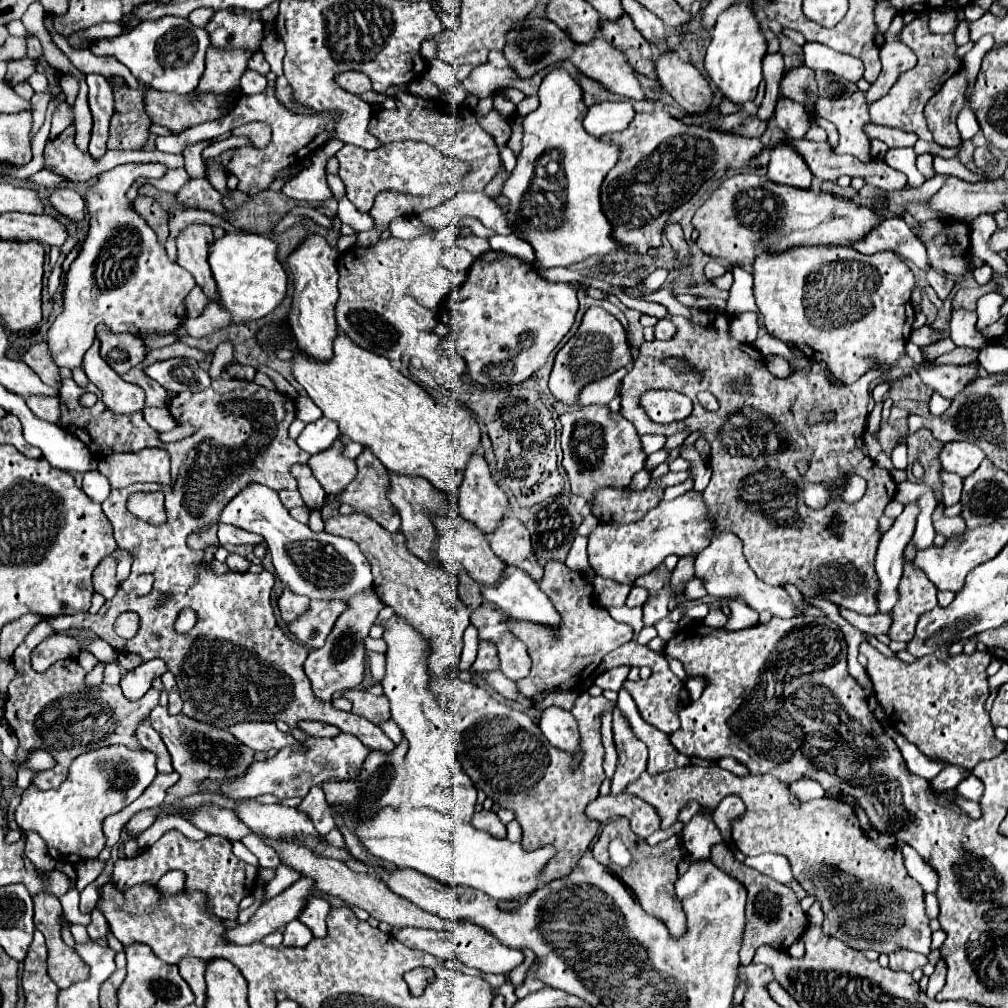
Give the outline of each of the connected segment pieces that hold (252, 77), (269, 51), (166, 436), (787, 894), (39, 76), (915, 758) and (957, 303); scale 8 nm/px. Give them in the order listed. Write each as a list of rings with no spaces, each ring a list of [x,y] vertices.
[[[245,71],[241,77],[241,89],[245,95],[253,95],[253,93],[263,93],[267,87],[267,79],[255,71]]]
[[[270,33],[262,39],[260,51],[270,64],[270,70],[277,77],[283,75],[283,58],[286,53],[283,41],[277,35]]]
[[[185,425],[185,427],[175,427],[173,431],[169,431],[169,433],[163,433],[163,435],[161,435],[161,439],[163,439],[165,443],[169,443],[169,441],[183,439],[183,437],[191,435],[191,431],[193,431],[193,427],[191,427],[191,425]]]
[[[717,843],[711,847],[711,857],[709,857],[721,871],[725,871],[727,875],[735,877],[739,883],[743,883],[743,887],[747,889],[747,905],[745,905],[745,929],[743,929],[743,937],[741,937],[741,949],[739,949],[739,959],[741,965],[749,965],[755,949],[761,945],[771,945],[777,951],[787,951],[805,931],[807,927],[807,915],[799,905],[797,895],[793,893],[791,887],[781,885],[765,875],[761,875],[759,871],[747,867],[745,863],[737,861],[731,853],[731,849],[725,843]]]
[[[37,71],[29,77],[29,85],[33,87],[35,93],[43,93],[43,91],[49,89],[49,81],[47,81],[47,77],[45,77],[43,73],[37,73]]]
[[[887,729],[887,735],[895,739],[899,751],[903,753],[903,759],[905,759],[907,767],[909,767],[913,773],[917,773],[917,775],[921,775],[921,777],[925,777],[925,779],[931,781],[941,769],[949,767],[949,763],[943,761],[943,759],[933,759],[933,757],[923,755],[923,753],[917,749],[917,745],[909,743],[909,741],[907,741],[901,733],[897,733],[895,729]]]
[[[991,279],[987,285],[975,287],[975,289],[959,289],[953,297],[953,309],[965,309],[965,311],[975,311],[975,303],[979,299],[979,295],[985,295],[989,291],[995,291],[997,283]]]

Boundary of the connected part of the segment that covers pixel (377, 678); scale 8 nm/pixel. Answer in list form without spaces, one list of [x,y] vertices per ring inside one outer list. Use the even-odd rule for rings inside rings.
[[[365,649],[370,662],[371,677],[375,684],[379,684],[385,675],[386,659],[384,654],[379,654]]]

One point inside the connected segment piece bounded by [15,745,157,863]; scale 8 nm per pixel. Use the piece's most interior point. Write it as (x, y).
(69, 819)

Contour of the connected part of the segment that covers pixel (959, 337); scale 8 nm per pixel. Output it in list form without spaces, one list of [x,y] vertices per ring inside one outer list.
[[[965,311],[953,313],[949,331],[951,331],[951,339],[955,341],[955,345],[963,345],[971,349],[983,349],[987,345],[987,339],[975,327],[975,321],[977,321],[975,313],[965,313]]]

